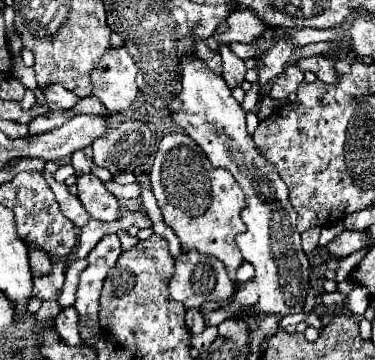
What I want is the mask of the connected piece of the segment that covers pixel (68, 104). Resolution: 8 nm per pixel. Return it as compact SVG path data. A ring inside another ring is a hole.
M52 85L50 89L44 91L44 95L46 95L46 105L50 109L72 109L80 101L80 97L74 97L74 93L62 89L60 85Z

